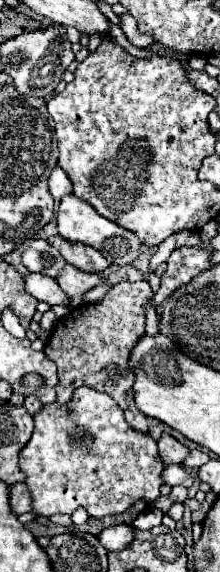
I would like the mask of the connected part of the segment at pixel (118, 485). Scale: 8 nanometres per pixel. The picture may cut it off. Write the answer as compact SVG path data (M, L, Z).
M79 387L65 405L43 405L33 419L35 431L19 453L19 469L27 475L25 483L31 491L31 507L35 515L71 515L81 505L87 509L89 517L101 519L105 515L123 513L137 499L145 499L149 503L159 497L159 487L163 485L161 471L165 467L157 455L157 443L151 437L133 431L125 423L123 409L107 393L99 393L91 387Z

